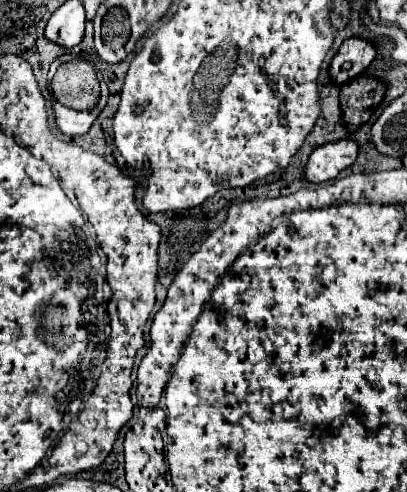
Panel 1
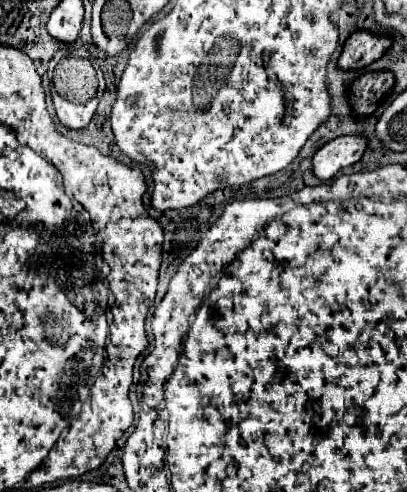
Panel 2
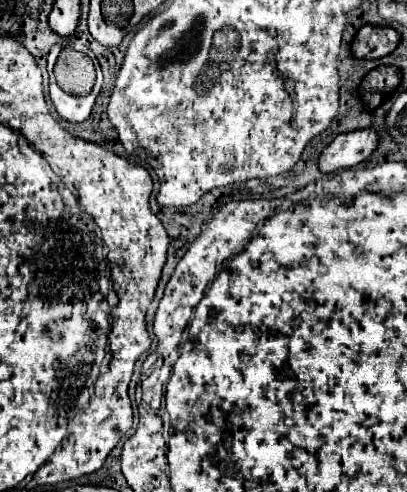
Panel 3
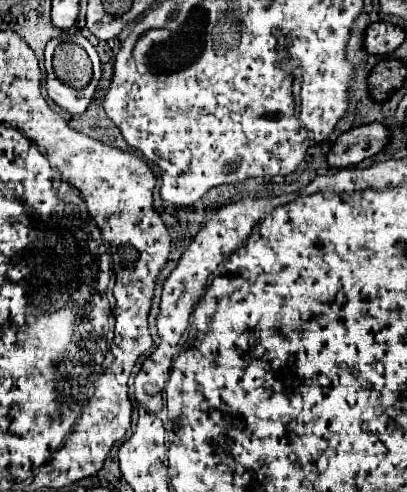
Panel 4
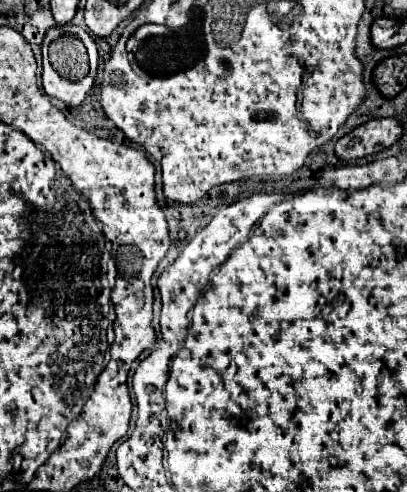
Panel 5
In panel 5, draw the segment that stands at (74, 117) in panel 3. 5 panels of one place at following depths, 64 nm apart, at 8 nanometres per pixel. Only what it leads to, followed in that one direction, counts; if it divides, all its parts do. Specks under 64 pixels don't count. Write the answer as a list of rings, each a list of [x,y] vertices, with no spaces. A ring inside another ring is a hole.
[[[96,44],[94,46],[88,46],[88,58],[90,58],[90,72],[84,80],[80,82],[68,82],[64,78],[58,76],[58,72],[52,68],[50,64],[50,58],[44,54],[44,72],[42,72],[42,86],[46,90],[48,96],[54,96],[58,100],[62,100],[66,106],[70,108],[78,108],[88,92],[92,90],[94,86],[94,80],[96,80],[96,72],[98,72],[98,50],[96,50]]]

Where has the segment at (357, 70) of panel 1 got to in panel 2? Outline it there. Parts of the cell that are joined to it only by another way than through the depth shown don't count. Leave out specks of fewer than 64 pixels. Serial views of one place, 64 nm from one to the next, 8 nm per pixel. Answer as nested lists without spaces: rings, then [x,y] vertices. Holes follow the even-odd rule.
[[[358,30],[344,42],[342,54],[338,58],[338,70],[344,72],[362,70],[370,66],[374,60],[378,60],[388,48],[390,48],[388,38],[380,38],[364,30]]]

